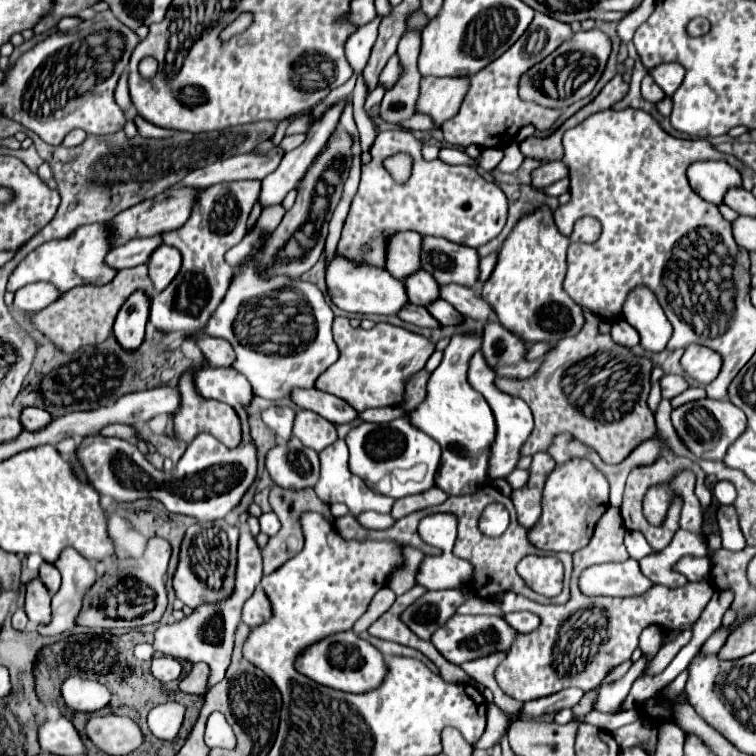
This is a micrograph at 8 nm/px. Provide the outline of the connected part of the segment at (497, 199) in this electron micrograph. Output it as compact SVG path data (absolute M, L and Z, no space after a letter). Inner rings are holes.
M404 128L380 132L370 154L372 160L362 166L360 188L342 228L342 238L336 248L338 256L356 264L386 268L388 240L396 232L412 230L422 236L442 236L450 242L472 248L490 242L502 232L508 218L508 198L496 184L486 182L476 168L450 166L442 160L424 160L422 140ZM396 152L408 152L414 158L414 174L406 184L396 184L382 166L382 160Z

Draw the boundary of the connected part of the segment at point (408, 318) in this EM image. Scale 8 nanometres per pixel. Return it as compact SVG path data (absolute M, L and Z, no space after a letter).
M408 304L398 316L404 322L412 322L420 328L440 328L440 322L426 308L420 308L420 306L414 306L414 304Z

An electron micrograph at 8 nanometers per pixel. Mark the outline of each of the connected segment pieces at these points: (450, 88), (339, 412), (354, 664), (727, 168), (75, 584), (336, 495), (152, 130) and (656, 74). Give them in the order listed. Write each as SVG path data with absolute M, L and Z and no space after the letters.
M422 78L420 82L420 98L418 98L418 112L430 114L440 126L444 120L456 116L460 104L468 92L470 78Z
M316 388L296 390L296 392L292 392L292 400L300 408L312 410L312 412L328 418L334 424L348 424L360 416L346 400L340 400L336 396L330 396L328 392L320 392Z
M350 630L332 634L326 640L320 640L306 648L296 662L296 668L322 686L330 686L334 690L344 690L350 694L366 694L370 690L376 690L388 674L388 664L382 652Z
M708 160L696 162L688 168L688 180L692 190L702 198L716 206L722 204L728 188L740 188L742 176L736 168L722 160Z
M66 548L60 560L54 564L62 574L62 586L52 596L52 622L50 626L38 626L38 634L52 636L76 628L76 616L80 616L80 606L92 584L96 584L98 574L94 564L80 556L76 550Z
M336 440L334 444L330 444L328 448L324 448L320 454L320 480L318 484L314 486L314 492L328 504L334 504L334 502L342 502L348 506L350 514L358 516L362 512L368 512L368 510L374 510L374 512L390 512L392 510L392 504L394 500L388 498L388 496L382 496L382 494L376 494L372 492L364 480L360 480L358 476L352 476L350 468L348 468L348 446L344 444L344 440Z
M138 114L134 116L134 124L136 124L138 134L140 134L142 138L168 138L168 136L174 136L174 134L176 134L174 130L162 130L162 128L152 126L150 122L144 122L144 118L140 118Z
M660 64L660 66L649 69L648 74L666 92L666 96L672 96L684 80L682 64Z

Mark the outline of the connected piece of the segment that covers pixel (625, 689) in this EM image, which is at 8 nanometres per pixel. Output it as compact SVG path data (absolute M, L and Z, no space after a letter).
M640 656L640 660L636 660L632 664L632 668L618 682L614 682L610 686L604 686L600 690L600 696L598 696L598 702L596 702L596 710L606 712L606 714L620 712L620 708L622 708L622 704L624 704L624 700L626 700L626 696L628 696L628 692L630 692L630 688L634 684L634 680L642 674L644 666L646 666L646 658Z

